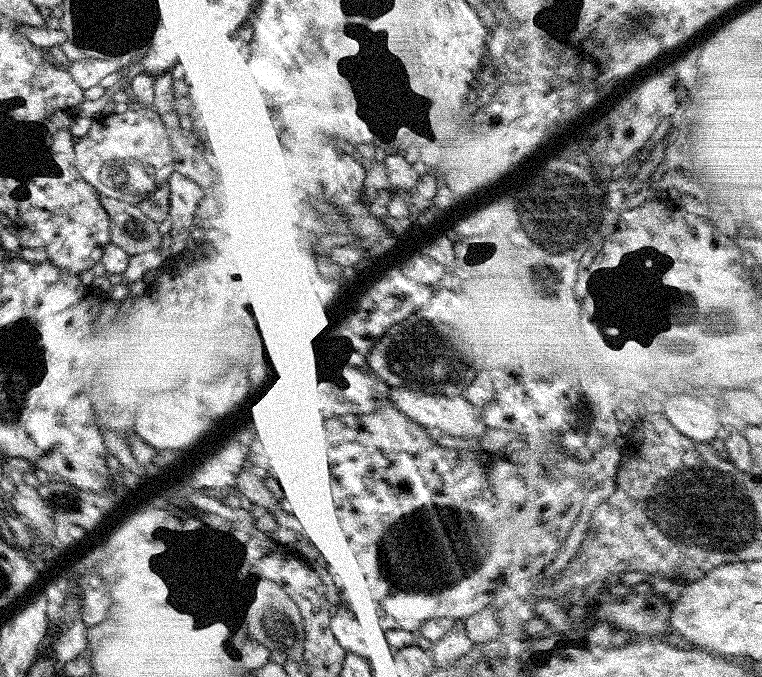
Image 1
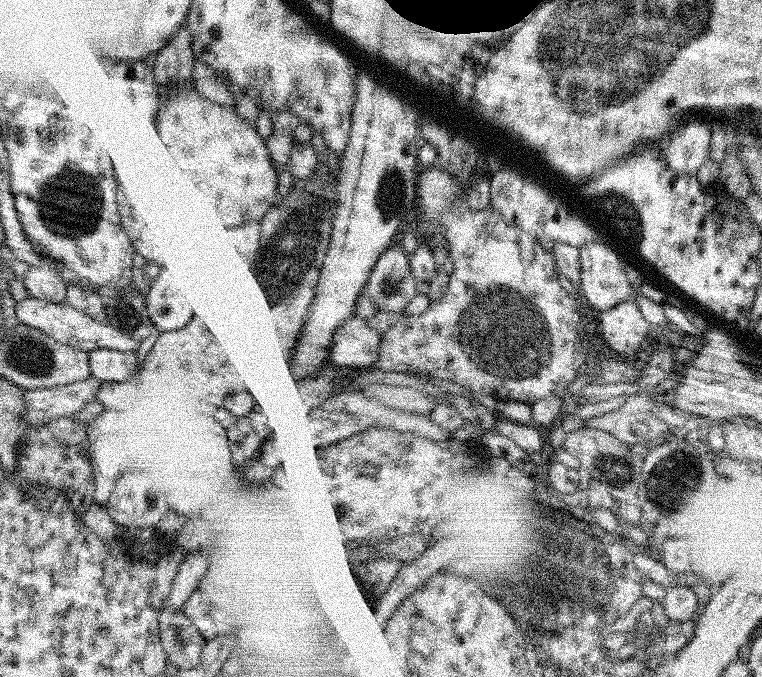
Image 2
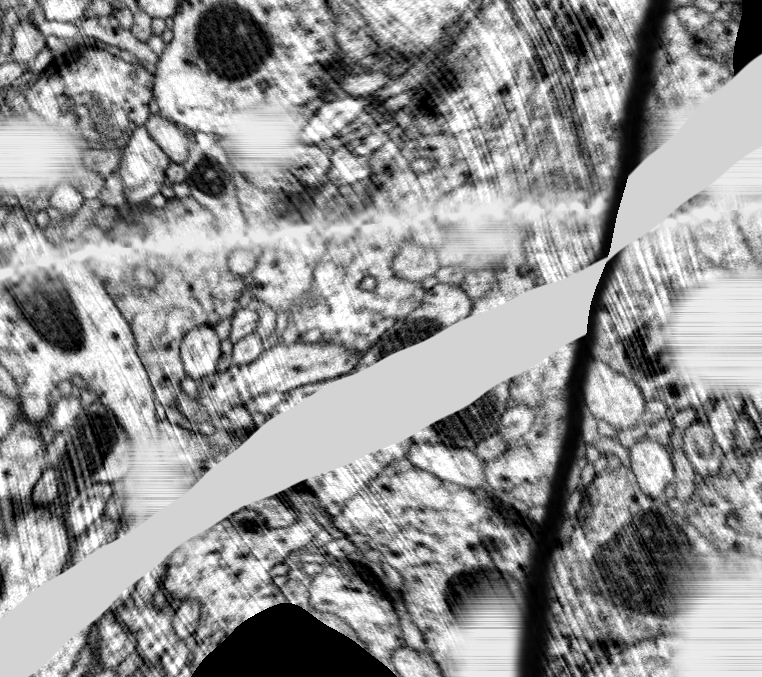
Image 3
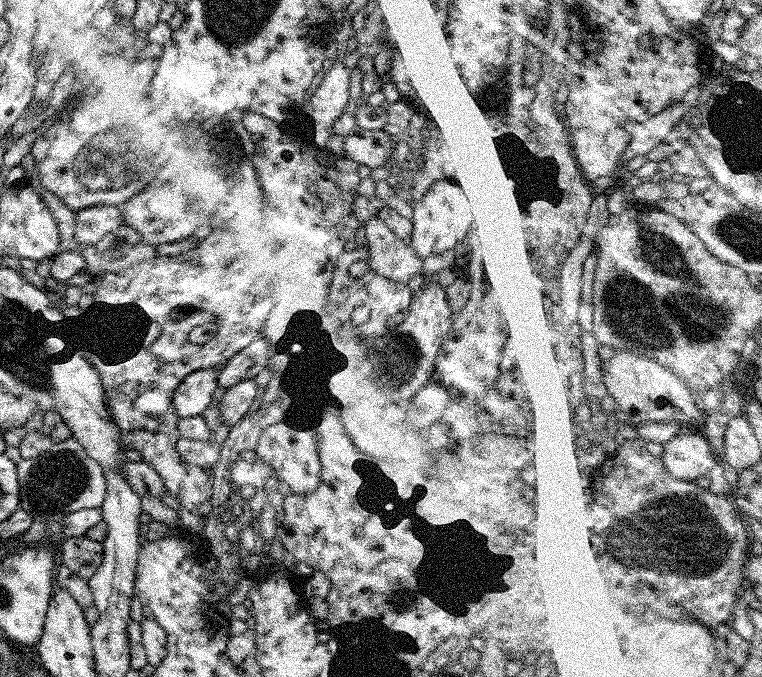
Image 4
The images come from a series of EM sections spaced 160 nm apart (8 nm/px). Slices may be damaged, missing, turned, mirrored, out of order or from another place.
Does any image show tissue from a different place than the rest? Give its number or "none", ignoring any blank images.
2

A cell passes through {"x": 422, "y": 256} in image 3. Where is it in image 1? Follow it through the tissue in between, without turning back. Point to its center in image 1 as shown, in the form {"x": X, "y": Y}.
{"x": 418, "y": 268}

